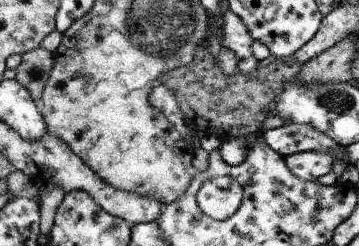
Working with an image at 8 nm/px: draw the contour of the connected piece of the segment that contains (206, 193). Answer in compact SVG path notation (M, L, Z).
M222 176L209 179L197 189L196 201L199 208L213 220L227 220L240 207L243 188L237 180Z

